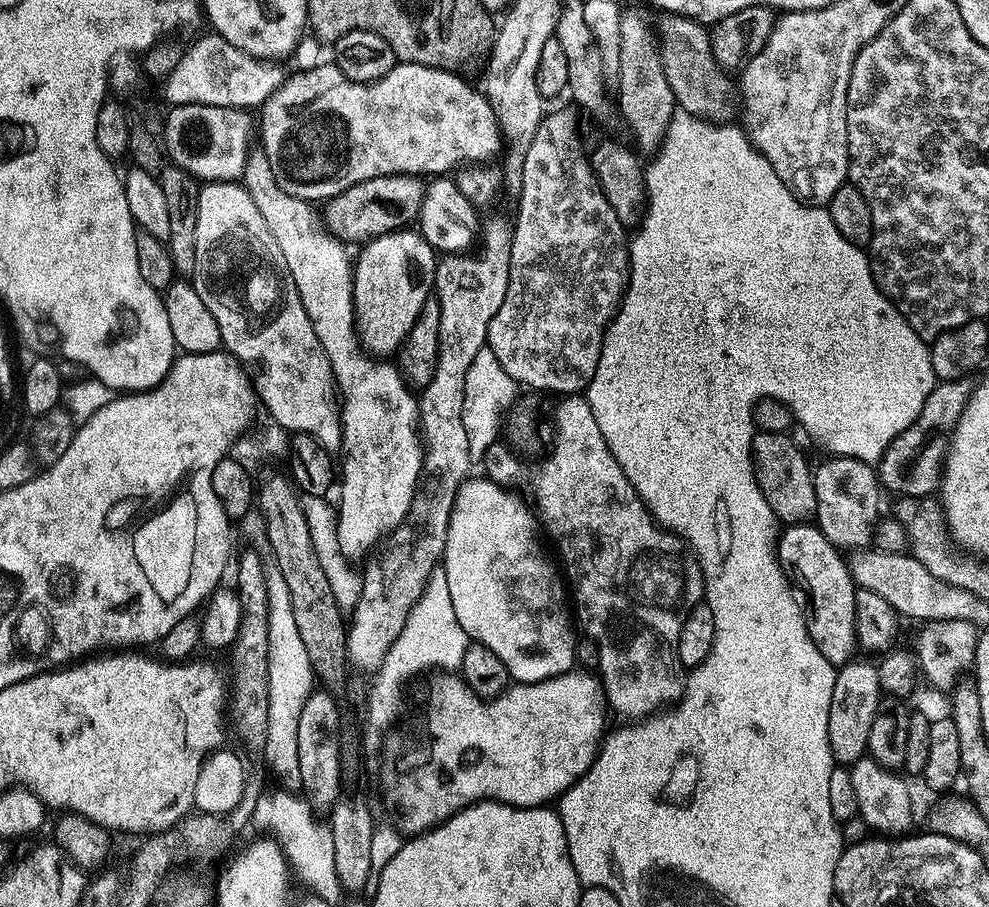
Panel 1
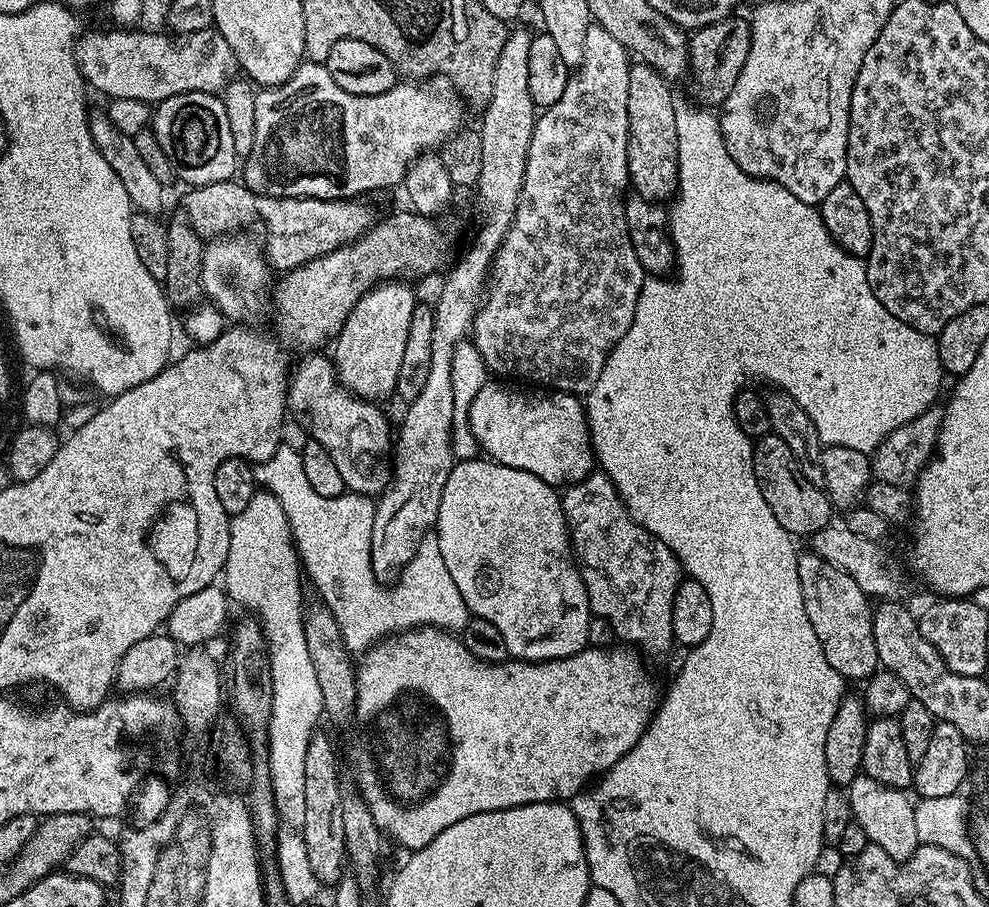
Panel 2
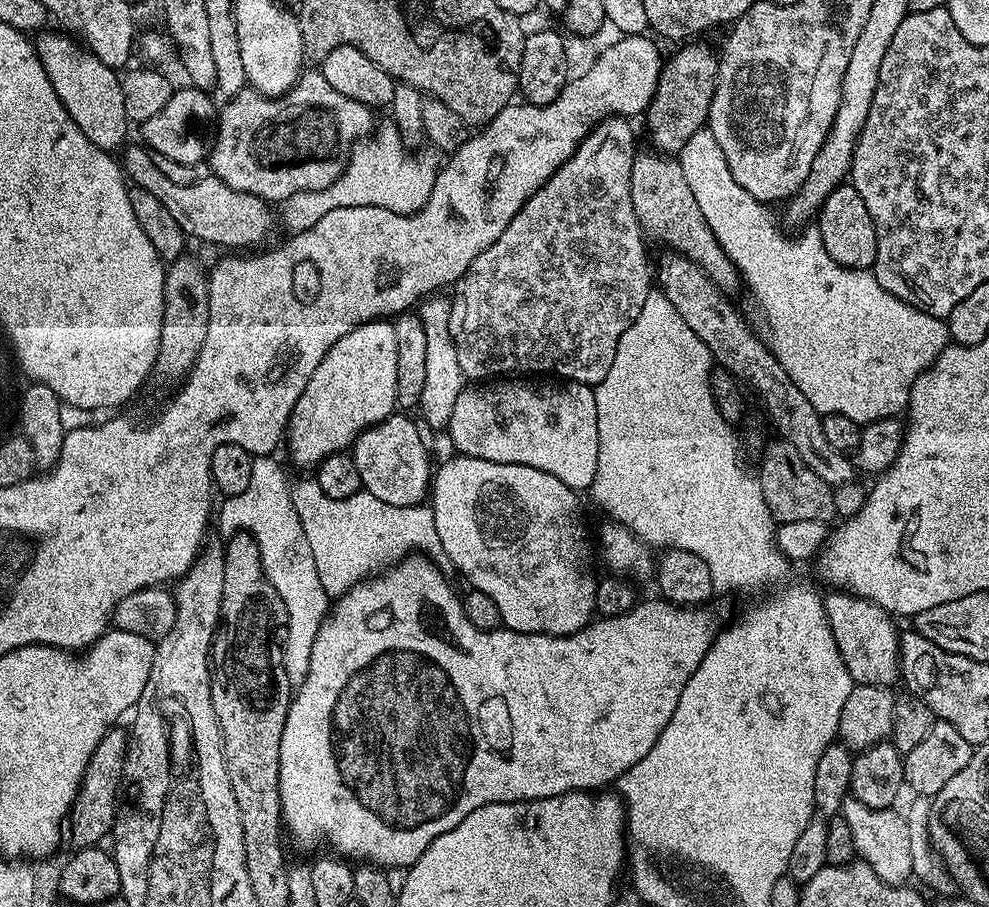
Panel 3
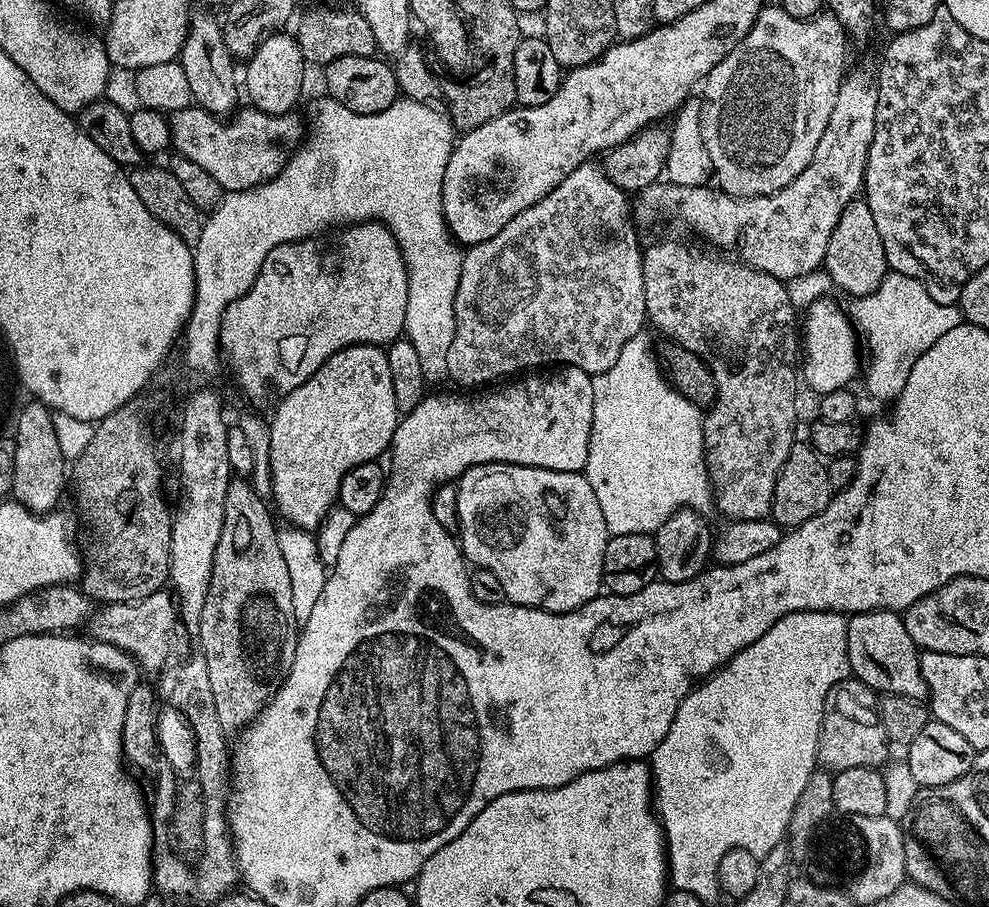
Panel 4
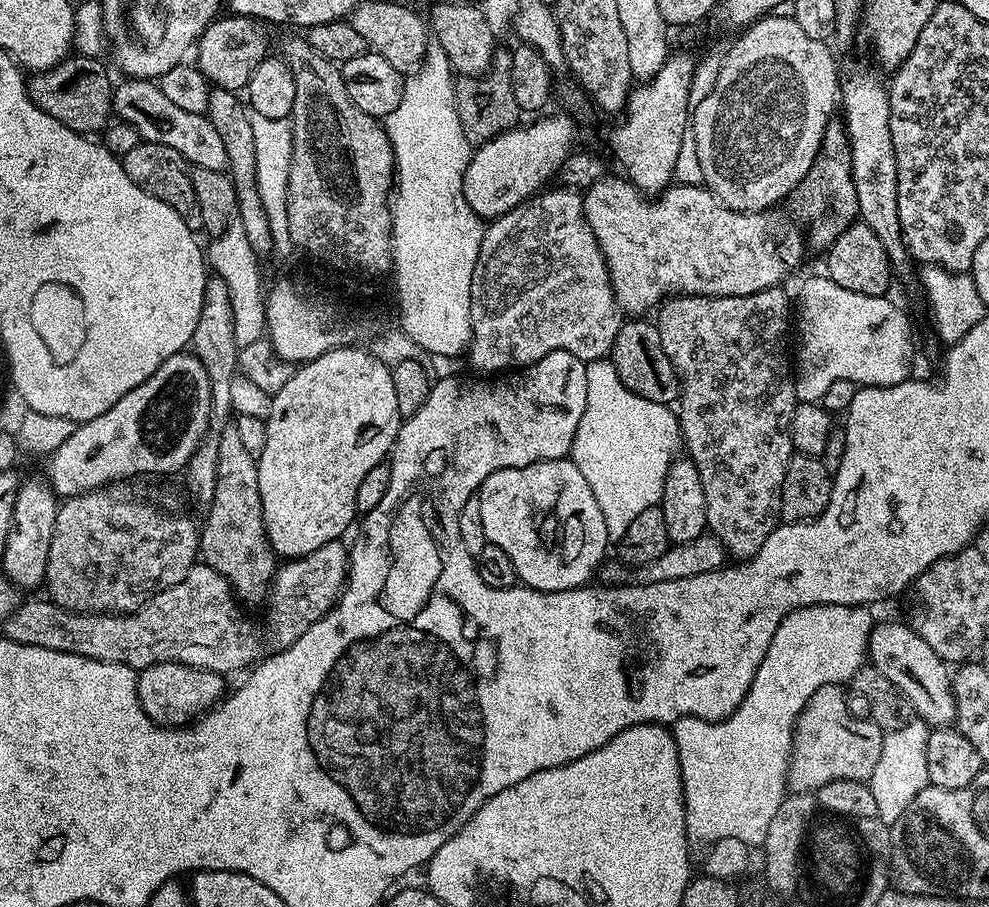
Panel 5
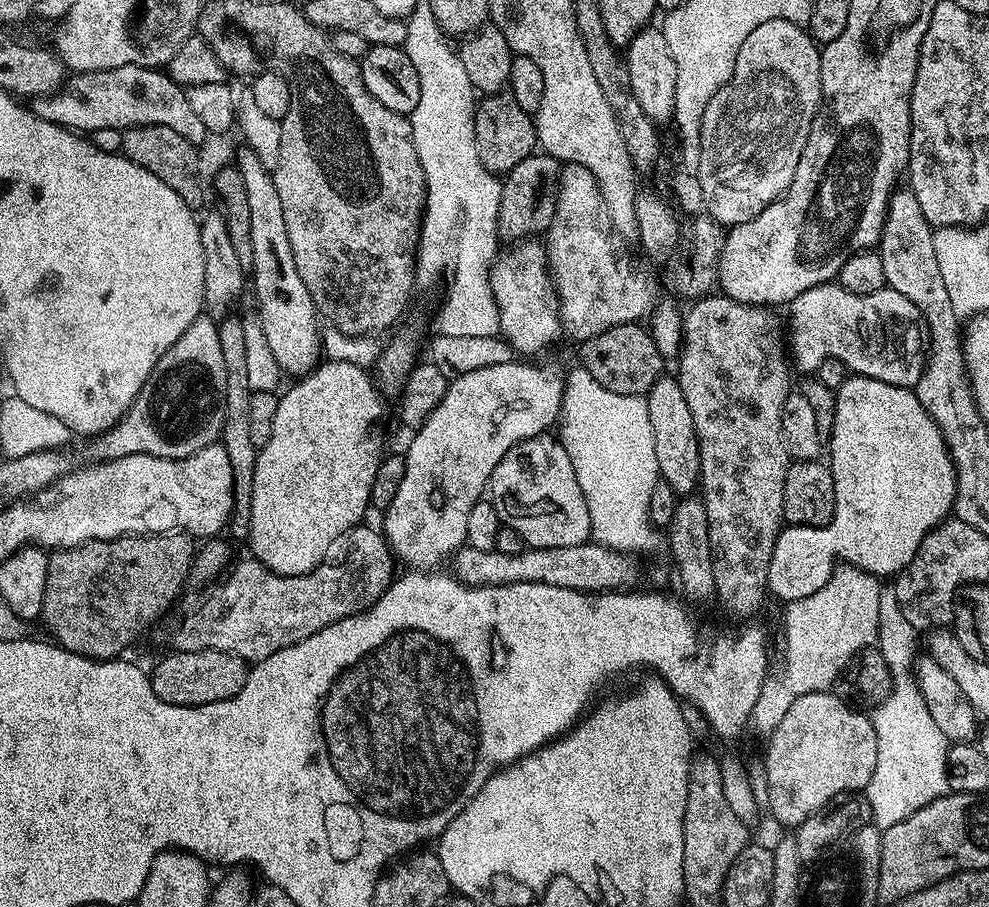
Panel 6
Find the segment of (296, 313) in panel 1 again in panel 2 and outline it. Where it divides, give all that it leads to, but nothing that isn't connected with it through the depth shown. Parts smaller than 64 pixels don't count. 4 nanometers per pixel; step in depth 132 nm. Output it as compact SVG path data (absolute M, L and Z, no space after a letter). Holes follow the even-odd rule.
M229 234L219 238L212 238L204 245L202 254L202 286L204 287L205 297L210 298L211 303L228 322L244 322L247 316L252 316L260 308L260 299L264 296L264 291L269 291L270 285L274 280L273 269L268 267L267 260L264 259L264 253L259 247L247 244L244 240L236 240L235 235ZM304 354L300 361L295 361L288 377L288 412L304 428L309 428L311 439L317 440L330 453L330 459L342 474L345 489L362 496L375 497L383 493L390 484L390 472L384 468L372 468L376 459L383 452L391 453L394 448L394 428L388 425L388 420L379 412L375 403L353 396L336 378L336 370L331 359L324 354Z

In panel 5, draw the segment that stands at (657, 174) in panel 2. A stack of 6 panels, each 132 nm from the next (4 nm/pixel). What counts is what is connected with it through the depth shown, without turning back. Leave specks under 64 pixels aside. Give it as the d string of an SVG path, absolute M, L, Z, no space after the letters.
M783 287L767 288L745 296L673 296L659 305L654 316L658 334L662 338L662 347L666 356L676 368L680 381L678 399L678 419L683 447L688 447L687 459L693 460L698 470L698 478L702 478L702 490L706 493L707 531L718 537L729 557L736 562L747 562L770 538L770 534L781 523L780 495L782 494L782 478L786 478L786 466L792 461L794 449L790 438L790 422L797 406L796 378L794 364L790 359L790 344L788 348L787 332L790 332L790 300L783 292Z

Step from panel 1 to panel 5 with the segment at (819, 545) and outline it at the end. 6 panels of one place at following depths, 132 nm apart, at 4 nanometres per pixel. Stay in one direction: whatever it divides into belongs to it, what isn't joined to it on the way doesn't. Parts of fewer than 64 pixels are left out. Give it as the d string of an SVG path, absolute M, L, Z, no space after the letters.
M877 623L869 636L867 659L884 677L908 699L908 707L919 719L932 728L947 728L956 719L956 699L952 693L952 677L949 665L907 623Z

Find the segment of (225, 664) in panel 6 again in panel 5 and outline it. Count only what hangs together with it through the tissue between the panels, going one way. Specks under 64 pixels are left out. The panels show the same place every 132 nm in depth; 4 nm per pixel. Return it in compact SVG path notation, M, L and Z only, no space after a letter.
M162 662L139 669L136 678L138 702L153 724L184 726L216 707L226 695L225 677L205 668Z

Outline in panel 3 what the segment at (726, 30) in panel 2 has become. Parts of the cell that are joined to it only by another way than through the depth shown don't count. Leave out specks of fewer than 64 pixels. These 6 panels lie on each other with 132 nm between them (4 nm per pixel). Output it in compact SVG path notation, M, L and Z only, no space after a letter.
M688 42L671 57L667 57L663 71L660 72L654 98L648 104L648 136L652 139L651 147L657 152L678 154L693 134L708 123L710 102L714 102L714 90L718 82L717 53L711 52L700 42Z

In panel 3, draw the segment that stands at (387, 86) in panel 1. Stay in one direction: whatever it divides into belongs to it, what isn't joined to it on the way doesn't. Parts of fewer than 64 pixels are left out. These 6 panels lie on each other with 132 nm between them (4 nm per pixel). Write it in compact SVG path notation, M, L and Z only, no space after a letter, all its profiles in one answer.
M318 70L308 71L301 71L296 85L284 96L264 96L261 92L255 92L255 90L246 86L237 96L231 97L225 103L228 104L225 108L221 107L219 109L214 129L214 139L210 144L211 175L217 176L219 180L226 182L226 186L230 186L234 190L242 190L246 194L254 194L258 198L269 202L275 202L275 200L283 202L299 192L317 192L326 186L330 186L342 175L344 167L348 165L348 159L352 156L353 148L373 131L372 116L374 116L374 112L373 109L366 107L362 102L354 102L354 98L346 98L346 94L338 94L338 90L334 90L334 86L330 86L330 82L326 82L326 78L322 78L322 74Z

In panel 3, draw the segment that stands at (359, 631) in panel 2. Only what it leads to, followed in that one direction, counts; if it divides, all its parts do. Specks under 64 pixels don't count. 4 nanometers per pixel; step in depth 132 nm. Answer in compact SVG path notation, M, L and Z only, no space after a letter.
M315 478L295 481L292 497L294 510L298 510L302 521L302 534L306 534L306 543L314 553L314 567L318 570L322 590L326 590L330 598L344 596L360 581L399 564L417 550L433 562L445 559L438 526L434 526L434 514L427 503L390 506L390 502L382 502L363 490L350 498L326 498Z

